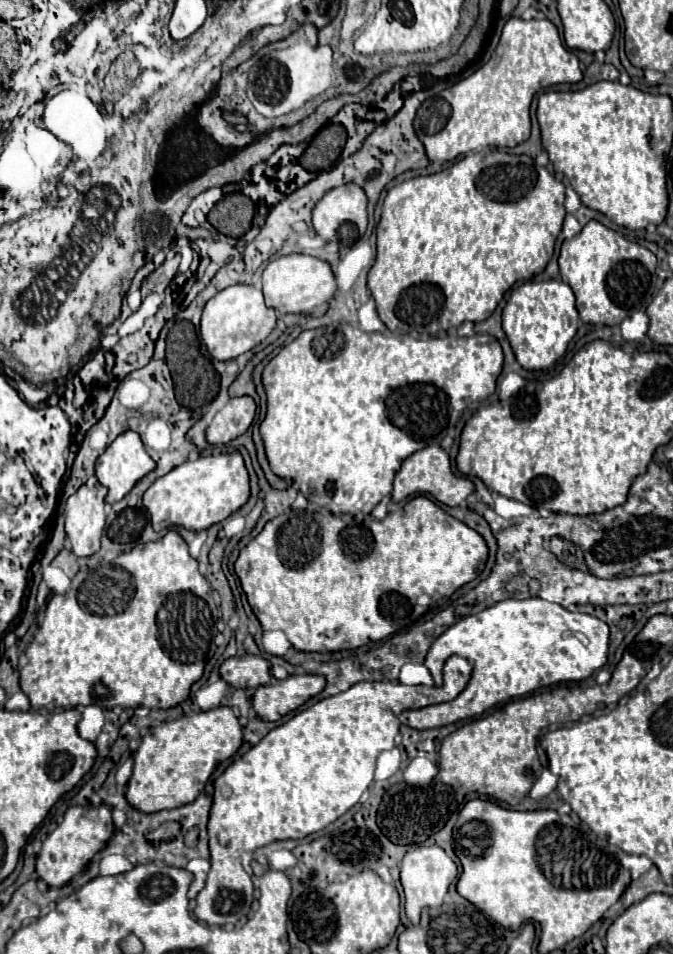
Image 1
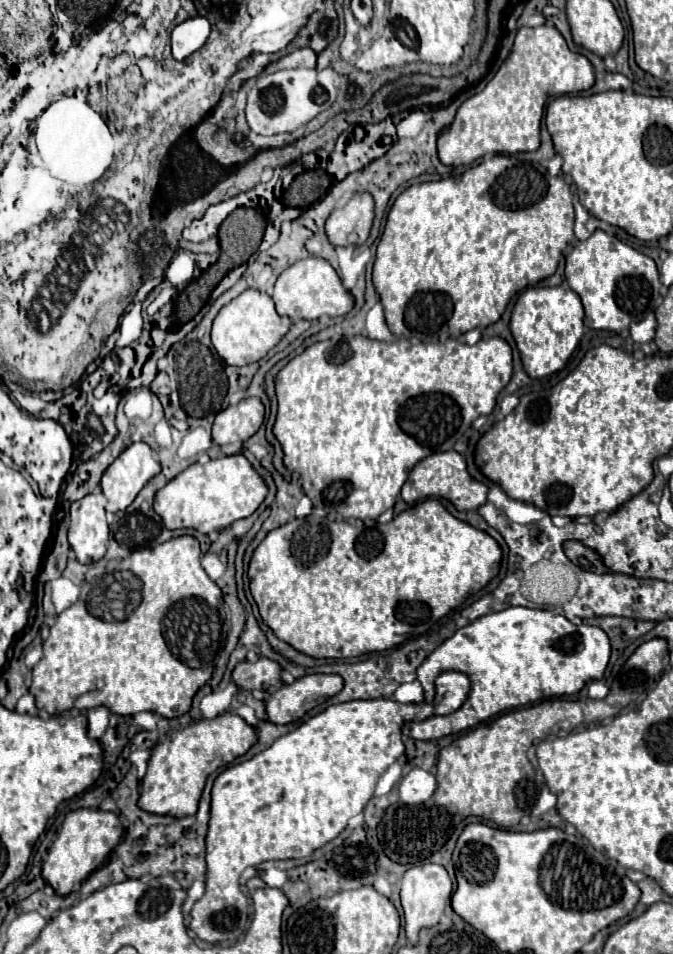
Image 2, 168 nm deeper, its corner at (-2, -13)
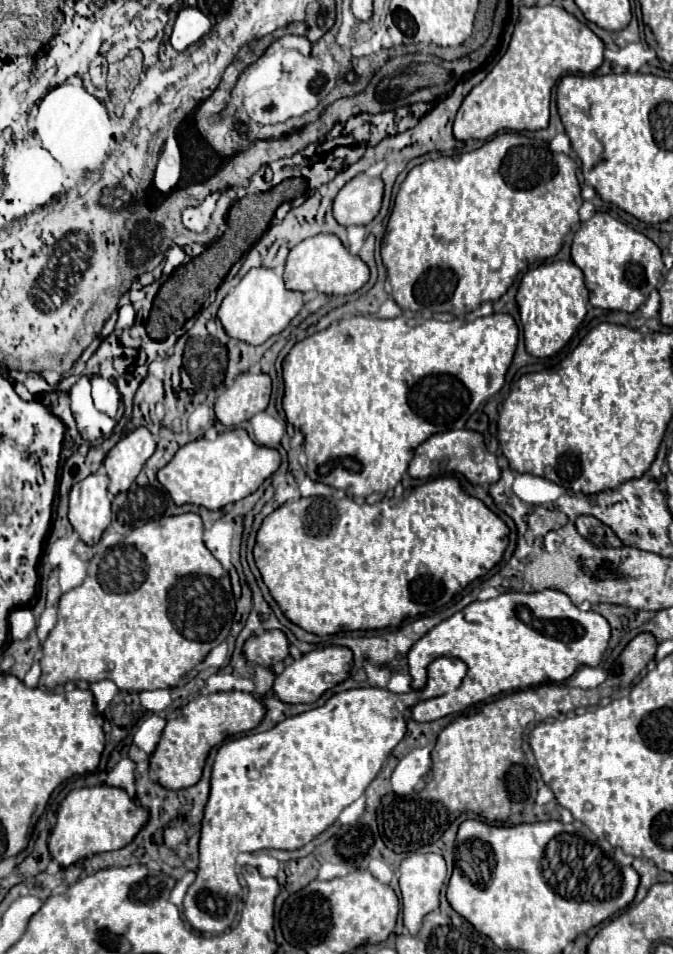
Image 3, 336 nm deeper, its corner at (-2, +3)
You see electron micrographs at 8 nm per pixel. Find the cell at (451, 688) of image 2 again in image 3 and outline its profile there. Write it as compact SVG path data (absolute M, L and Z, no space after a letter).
M437 658L429 664L429 678L423 690L413 690L407 694L393 694L385 688L353 688L333 694L323 706L309 712L285 718L275 728L267 732L249 734L223 744L215 756L211 772L209 802L205 806L199 854L201 862L197 868L197 878L189 886L183 906L185 918L199 932L219 934L225 932L235 916L243 894L243 888L235 874L235 858L239 852L257 852L265 848L297 850L327 830L341 810L355 802L365 788L379 774L383 762L391 750L405 736L403 706L415 706L417 702L447 694L463 682L467 666L459 658Z

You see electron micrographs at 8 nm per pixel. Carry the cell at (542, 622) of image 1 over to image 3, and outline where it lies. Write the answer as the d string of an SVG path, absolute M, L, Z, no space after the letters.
M543 590L543 592L531 592L531 594L505 592L493 600L471 602L467 608L463 608L461 612L453 614L451 618L443 620L433 630L429 630L419 642L415 642L415 646L407 654L409 674L413 678L413 684L411 684L413 690L421 690L425 686L427 666L439 656L455 656L467 664L467 676L463 678L461 686L453 694L443 694L439 698L431 698L431 700L415 704L411 708L413 720L433 722L447 714L461 712L473 704L489 700L501 692L531 688L545 682L563 682L571 678L579 666L597 666L601 662L603 652L607 650L610 636L611 627L601 614L593 610L589 612L579 610L569 600L569 596L565 596L559 590Z

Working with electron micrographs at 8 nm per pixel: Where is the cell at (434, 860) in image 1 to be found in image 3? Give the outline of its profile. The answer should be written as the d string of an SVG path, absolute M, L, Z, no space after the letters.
M411 854L407 856L399 866L399 886L401 886L401 898L403 898L403 924L404 930L410 936L415 936L421 928L423 916L431 910L441 910L447 914L455 928L463 924L463 918L456 913L446 899L447 866L441 854Z

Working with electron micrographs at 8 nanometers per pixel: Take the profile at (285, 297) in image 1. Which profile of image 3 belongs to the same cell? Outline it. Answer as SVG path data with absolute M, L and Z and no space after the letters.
M317 234L313 238L303 240L289 252L283 280L285 280L285 288L303 294L321 292L329 296L343 296L357 292L369 280L369 268L361 262L359 256L351 256L337 236Z

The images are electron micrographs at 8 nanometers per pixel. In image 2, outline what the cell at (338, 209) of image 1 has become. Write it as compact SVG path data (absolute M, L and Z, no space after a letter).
M369 192L355 194L343 208L331 212L325 230L333 246L361 246L369 238L375 202Z

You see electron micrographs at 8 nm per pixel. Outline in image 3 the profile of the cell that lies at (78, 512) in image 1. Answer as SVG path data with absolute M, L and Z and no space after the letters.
M91 474L77 482L69 494L69 522L79 538L93 546L111 522L111 502L107 498L107 476Z

